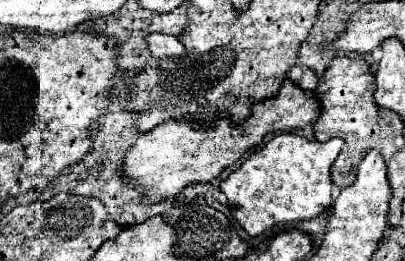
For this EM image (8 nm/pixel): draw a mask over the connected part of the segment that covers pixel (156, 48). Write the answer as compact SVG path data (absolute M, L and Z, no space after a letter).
M147 33L145 41L149 45L149 51L155 57L163 57L163 55L175 57L175 55L183 55L183 51L185 51L185 47L181 45L181 41L177 37L171 37L165 33Z

